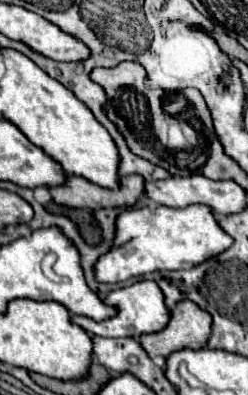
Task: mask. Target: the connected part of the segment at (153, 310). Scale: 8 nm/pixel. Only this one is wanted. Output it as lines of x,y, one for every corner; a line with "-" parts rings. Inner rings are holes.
138,281
134,285
114,289
110,295
104,299
106,305
116,309
116,315
104,321
92,321
86,317
72,315
72,323
80,325
84,331
100,337
140,337
144,333
156,333
166,327
168,323
168,307
164,305
164,295
160,287
154,281

